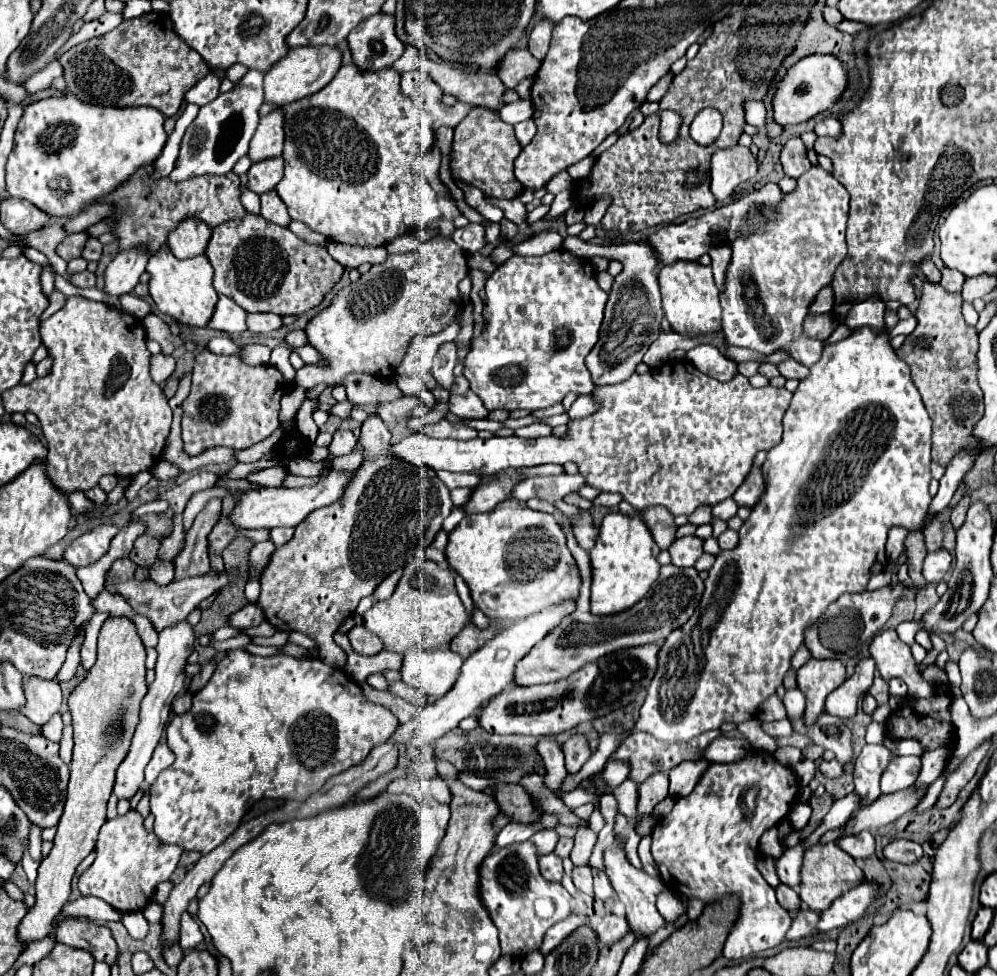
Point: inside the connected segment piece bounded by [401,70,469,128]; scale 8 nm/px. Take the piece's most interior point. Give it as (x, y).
(425, 94)

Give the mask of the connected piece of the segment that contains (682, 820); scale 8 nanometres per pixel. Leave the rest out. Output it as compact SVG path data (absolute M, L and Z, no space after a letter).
M749 750L745 758L737 762L709 764L705 774L697 782L695 790L689 796L679 798L673 810L665 818L657 820L657 824L653 826L651 852L661 872L661 878L671 892L675 888L679 896L699 898L705 904L723 898L727 894L737 894L741 898L739 918L723 948L723 956L729 960L743 960L757 952L775 948L791 926L791 914L779 906L775 890L763 880L761 872L757 870L757 856L761 834L787 816L797 798L797 792L799 792L797 778L787 766L779 764L769 752Z

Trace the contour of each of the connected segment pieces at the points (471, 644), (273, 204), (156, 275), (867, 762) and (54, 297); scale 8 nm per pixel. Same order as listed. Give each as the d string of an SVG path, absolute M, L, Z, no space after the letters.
M469 624L467 628L463 628L463 632L457 638L451 640L451 650L455 650L457 654L461 654L463 658L467 658L469 654L473 654L473 650L477 650L477 646L481 642L487 642L489 638L493 638L493 634L497 630L501 630L501 626L479 630L475 624Z
M271 190L269 194L263 194L261 196L261 216L265 220L277 224L277 226L283 226L283 228L287 228L289 222L291 222L289 214L285 210L285 204L277 198L277 192L275 190Z
M165 248L163 254L155 254L147 262L147 272L151 274L149 280L149 294L155 306L175 318L179 324L189 324L193 328L205 328L215 312L217 292L213 290L213 266L207 256L195 256L189 260L173 258L171 250Z
M867 744L857 756L855 794L859 796L859 806L853 810L853 816L881 796L879 778L881 778L881 770L885 770L885 766L889 764L889 758L891 758L891 752L887 748L873 746L873 744Z
M54 289L49 297L49 306L41 315L41 322L63 308L66 303L66 299L67 298L65 295L63 295L60 291Z

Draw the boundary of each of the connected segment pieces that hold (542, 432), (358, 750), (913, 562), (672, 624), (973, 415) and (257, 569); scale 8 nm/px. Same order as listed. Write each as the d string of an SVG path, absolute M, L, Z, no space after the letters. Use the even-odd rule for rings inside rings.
M535 422L531 426L517 428L513 434L519 436L519 438L539 438L539 436L549 436L551 434L551 428L545 426L545 424L541 424L541 422Z
M229 650L225 654L225 658L219 660L217 670L211 676L211 680L197 694L193 694L191 710L181 716L175 716L175 720L171 720L167 726L167 746L173 750L175 762L173 762L173 766L165 768L159 774L159 778L151 784L149 804L151 804L151 814L155 816L153 832L163 844L177 844L183 850L195 850L199 854L207 854L213 848L217 848L241 824L245 812L257 800L281 798L281 800L305 802L313 792L321 790L321 786L331 776L345 772L351 766L357 766L359 762L363 762L367 758L369 750L373 750L379 744L385 744L391 738L391 734L397 730L397 726L399 726L399 720L385 706L369 702L357 682L353 682L345 672L331 668L329 664L325 664L319 658L291 658L291 656L283 656L283 654L263 658L263 656L253 656L245 650Z
M909 532L907 534L907 538L905 538L905 554L907 554L909 576L915 582L917 590L921 590L925 586L925 578L921 574L921 566L923 566L923 560L927 556L923 532Z
M673 564L661 566L659 578L653 582L649 594L637 606L621 614L615 614L613 618L593 618L593 614L589 614L589 594L581 594L577 598L575 612L563 618L561 624L551 634L547 634L537 646L533 646L533 650L517 664L513 682L517 686L557 682L609 652L653 642L661 644L669 636L669 632L673 632L689 620L689 616L699 606L701 594L703 580L699 578L697 570L677 568Z
M923 282L923 294L915 312L917 328L907 336L897 354L909 364L911 378L933 420L933 460L947 466L949 458L969 446L969 430L981 418L981 388L977 384L977 330L967 326L961 314L961 294L949 294L941 286Z
M271 540L257 542L257 544L251 546L251 550L249 550L249 560L247 560L247 566L249 566L247 574L249 574L249 578L259 578L259 576L261 576L261 572L263 572L265 566L269 564L269 558L271 558L271 554L273 554L275 548L277 548L277 546L275 546Z

